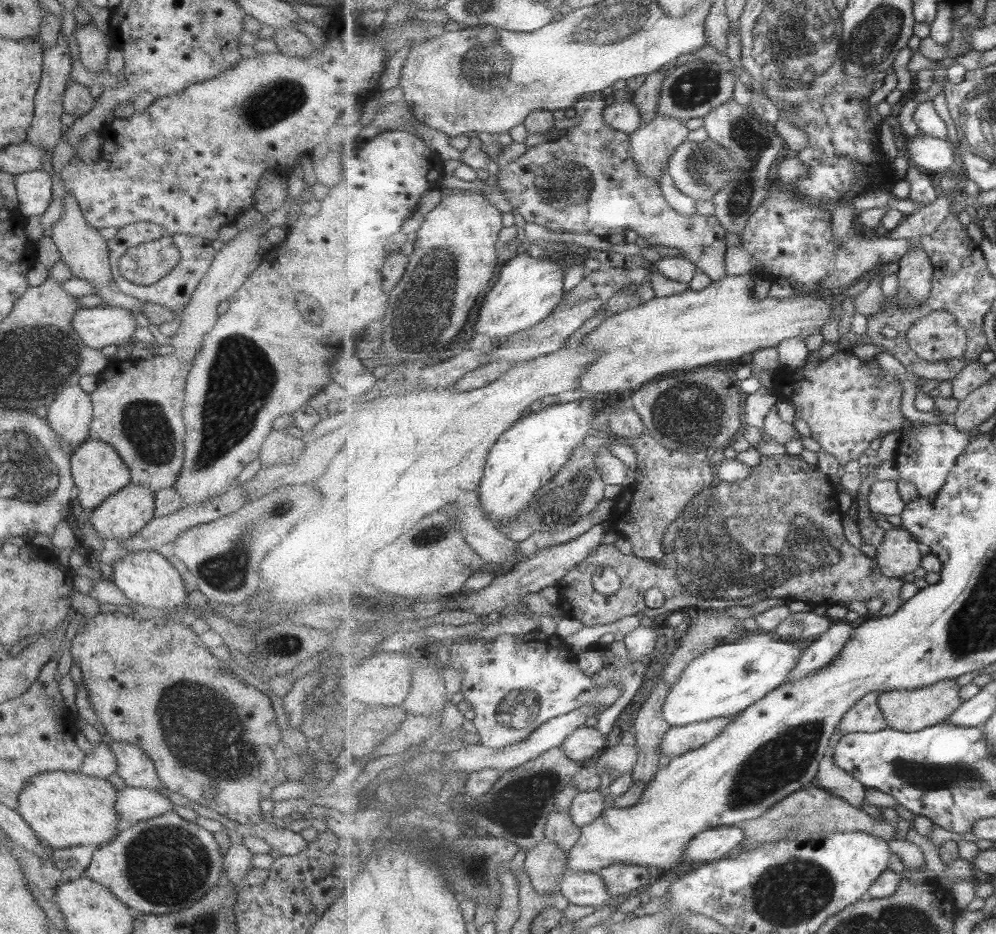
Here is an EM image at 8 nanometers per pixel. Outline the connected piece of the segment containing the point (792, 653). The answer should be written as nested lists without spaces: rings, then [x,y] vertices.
[[[755,632],[742,637],[739,641],[729,642],[709,649],[704,656],[697,657],[688,670],[681,677],[680,684],[674,685],[664,707],[665,717],[672,726],[688,726],[699,722],[710,721],[716,718],[733,718],[747,711],[754,704],[766,698],[777,688],[785,686],[793,675],[796,667],[804,656],[805,649],[799,642],[776,640],[768,632]]]

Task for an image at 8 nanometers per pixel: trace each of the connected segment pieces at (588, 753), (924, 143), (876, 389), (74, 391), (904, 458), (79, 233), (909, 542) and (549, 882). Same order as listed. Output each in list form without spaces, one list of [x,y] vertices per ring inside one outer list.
[[[584,725],[577,729],[562,748],[572,760],[589,763],[606,751],[606,744],[608,744],[607,735],[596,726]]]
[[[922,130],[907,139],[905,150],[909,158],[918,166],[924,166],[928,172],[951,174],[949,168],[956,164],[957,156],[951,141],[936,138]]]
[[[852,350],[837,351],[820,364],[807,362],[798,370],[786,368],[786,372],[781,374],[786,376],[789,384],[774,386],[783,400],[794,404],[797,420],[805,420],[809,424],[812,438],[844,466],[860,460],[862,454],[869,452],[874,440],[906,428],[906,417],[902,412],[905,391],[902,382],[898,376],[885,370],[881,370],[879,375],[873,374],[871,363],[872,359],[862,360]]]
[[[76,385],[56,395],[46,419],[52,431],[75,450],[88,440],[92,417],[91,396]]]
[[[953,421],[941,424],[925,422],[910,435],[902,436],[895,457],[900,479],[905,478],[917,484],[922,497],[932,498],[938,495],[948,482],[952,469],[959,463],[960,456],[970,448],[974,439],[971,433],[960,431]]]
[[[71,192],[66,193],[64,206],[64,216],[52,226],[53,233],[51,237],[58,247],[60,258],[68,265],[68,268],[71,268],[73,276],[87,280],[93,286],[94,295],[102,299],[101,307],[122,308],[131,311],[132,314],[134,312],[143,313],[142,306],[144,306],[144,303],[142,301],[118,291],[117,285],[113,281],[107,240],[100,235],[97,228],[86,222],[79,207],[79,202]]]
[[[897,527],[887,531],[886,540],[878,547],[876,561],[886,576],[904,580],[906,574],[923,566],[924,557],[915,533]]]
[[[544,838],[540,845],[527,852],[525,871],[530,875],[534,888],[540,894],[560,891],[568,867],[568,854],[550,838]]]

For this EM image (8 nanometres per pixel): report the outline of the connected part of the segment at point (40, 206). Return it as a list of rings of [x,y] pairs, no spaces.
[[[34,169],[15,176],[18,210],[26,217],[41,216],[52,200],[49,170]]]

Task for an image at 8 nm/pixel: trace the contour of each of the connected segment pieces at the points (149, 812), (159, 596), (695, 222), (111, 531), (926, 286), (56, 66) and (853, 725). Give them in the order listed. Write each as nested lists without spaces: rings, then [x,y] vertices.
[[[130,786],[118,789],[116,813],[118,813],[119,820],[115,834],[117,835],[120,831],[138,822],[161,816],[170,811],[174,811],[174,804],[161,793]]]
[[[158,551],[127,553],[127,556],[111,566],[114,585],[141,609],[151,609],[158,613],[174,611],[189,594],[178,570]]]
[[[602,91],[587,94],[575,107],[577,114],[582,118],[576,129],[572,129],[568,135],[557,141],[531,147],[520,158],[504,167],[498,177],[498,184],[513,208],[518,210],[528,223],[538,223],[552,230],[566,230],[577,235],[596,234],[604,240],[619,240],[622,232],[635,230],[650,244],[678,248],[713,281],[728,278],[730,274],[727,270],[727,250],[730,245],[726,240],[727,228],[724,228],[716,214],[706,216],[697,213],[684,216],[683,213],[679,213],[668,202],[658,180],[643,175],[642,168],[635,159],[631,135],[607,123],[607,108],[608,104]]]
[[[130,481],[124,488],[111,494],[98,508],[92,511],[90,517],[94,528],[107,544],[114,540],[121,541],[139,533],[155,513],[155,492],[150,487]]]
[[[914,247],[900,262],[900,286],[907,288],[916,302],[932,298],[935,266],[924,247]]]
[[[60,32],[57,34],[54,46],[43,51],[43,73],[42,84],[38,88],[35,102],[35,115],[31,122],[31,127],[27,130],[26,140],[39,148],[52,148],[63,140],[64,128],[61,116],[65,113],[63,109],[64,91],[67,89],[71,78],[72,57],[70,56],[68,39]]]
[[[882,692],[869,694],[847,712],[841,724],[841,733],[880,732],[890,727],[890,721],[879,703],[881,694]]]

